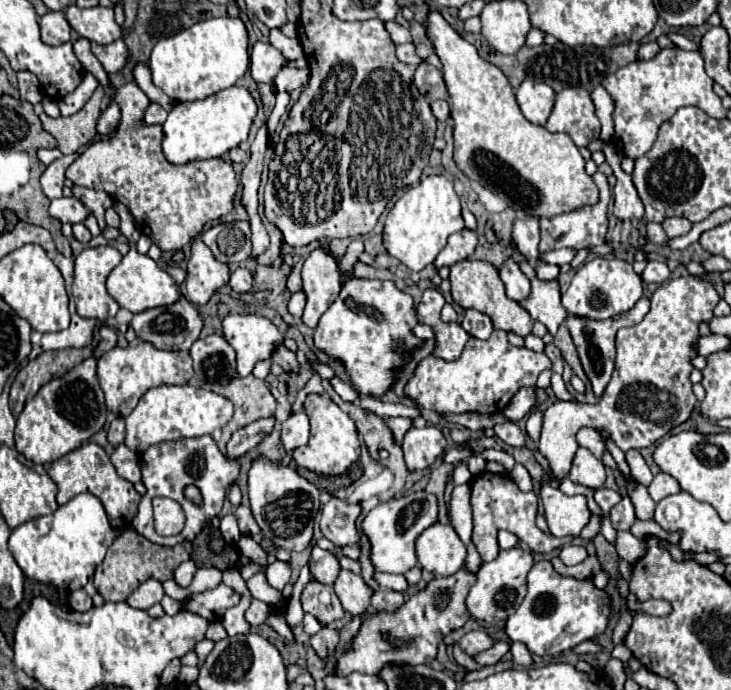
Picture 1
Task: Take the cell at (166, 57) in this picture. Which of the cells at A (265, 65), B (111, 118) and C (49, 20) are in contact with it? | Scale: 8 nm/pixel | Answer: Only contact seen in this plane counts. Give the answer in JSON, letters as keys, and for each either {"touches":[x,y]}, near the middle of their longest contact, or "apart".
{"A":{"touches":[249,61]},"B":"apart","C":"apart"}

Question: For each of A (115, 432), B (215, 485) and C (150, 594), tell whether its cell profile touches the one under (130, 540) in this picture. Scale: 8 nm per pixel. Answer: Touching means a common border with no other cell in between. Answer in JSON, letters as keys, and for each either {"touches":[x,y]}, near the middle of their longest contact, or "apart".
{"A":"apart","B":{"touches":[144,536]},"C":{"touches":[141,583]}}

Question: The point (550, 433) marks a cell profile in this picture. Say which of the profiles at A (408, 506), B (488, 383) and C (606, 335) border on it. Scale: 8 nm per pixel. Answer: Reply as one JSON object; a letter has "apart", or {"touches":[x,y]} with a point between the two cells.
{"A":"apart","B":"apart","C":{"touches":[615,345]}}

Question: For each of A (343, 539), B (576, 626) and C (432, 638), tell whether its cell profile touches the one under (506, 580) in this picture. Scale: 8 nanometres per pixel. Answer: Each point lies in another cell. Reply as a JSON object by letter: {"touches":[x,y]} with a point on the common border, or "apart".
{"A":"apart","B":{"touches":[524,596]},"C":{"touches":[466,598]}}

